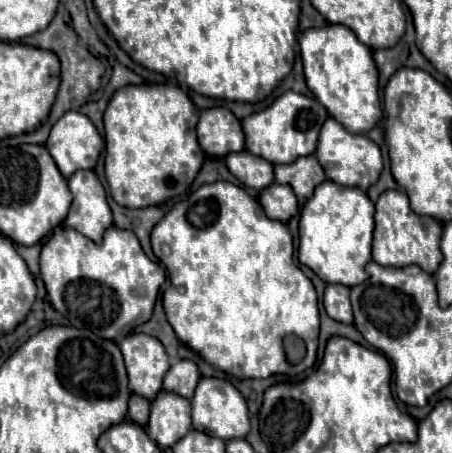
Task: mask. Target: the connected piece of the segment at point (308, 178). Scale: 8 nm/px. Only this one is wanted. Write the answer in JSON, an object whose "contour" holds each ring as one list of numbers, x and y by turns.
{"contour":[[303,156,293,164,275,166,275,180,279,184,291,186,297,200,305,202,309,196,313,196,313,188,325,182,325,172,315,156]]}

